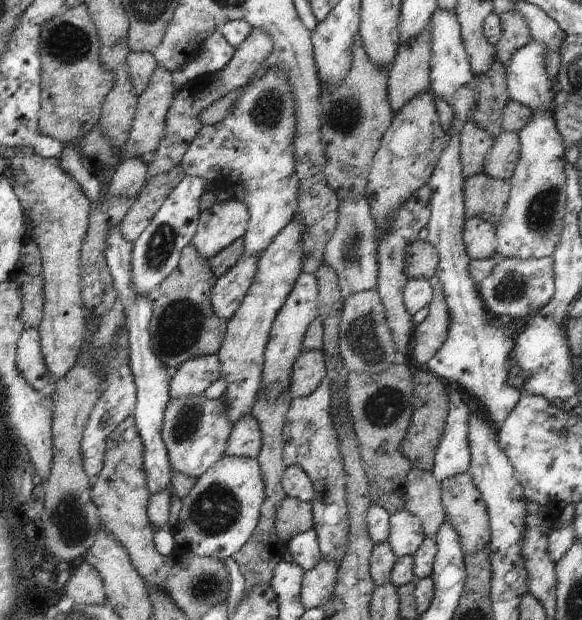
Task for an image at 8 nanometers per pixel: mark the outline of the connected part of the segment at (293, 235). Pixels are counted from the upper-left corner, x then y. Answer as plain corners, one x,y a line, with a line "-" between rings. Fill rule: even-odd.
291,220
260,253
255,279
243,298
240,308
233,317
228,319
226,334
217,355
220,361
220,372
227,382
223,401
232,425
240,417
252,413
252,407
260,391
264,351
273,320
302,272
304,249
301,245
301,236
303,232
304,225
299,220

